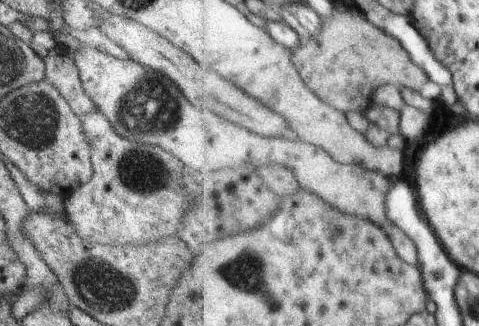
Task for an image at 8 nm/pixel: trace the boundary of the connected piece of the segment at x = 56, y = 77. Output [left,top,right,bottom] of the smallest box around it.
[42,47,95,116]

